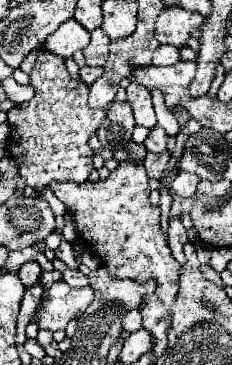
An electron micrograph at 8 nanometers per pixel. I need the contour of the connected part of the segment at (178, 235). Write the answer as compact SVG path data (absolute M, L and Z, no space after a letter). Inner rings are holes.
M170 218L170 228L168 228L168 246L172 250L172 256L184 264L186 262L186 256L184 256L184 244L188 242L188 234L182 226L182 222L178 218Z

